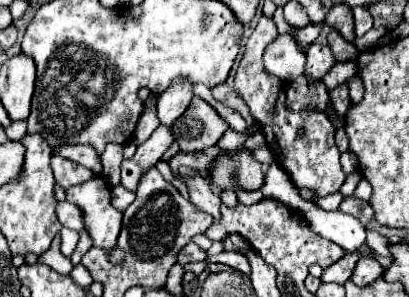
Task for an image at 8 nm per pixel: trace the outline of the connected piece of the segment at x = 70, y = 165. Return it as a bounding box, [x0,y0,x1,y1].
[51,155,93,189]

